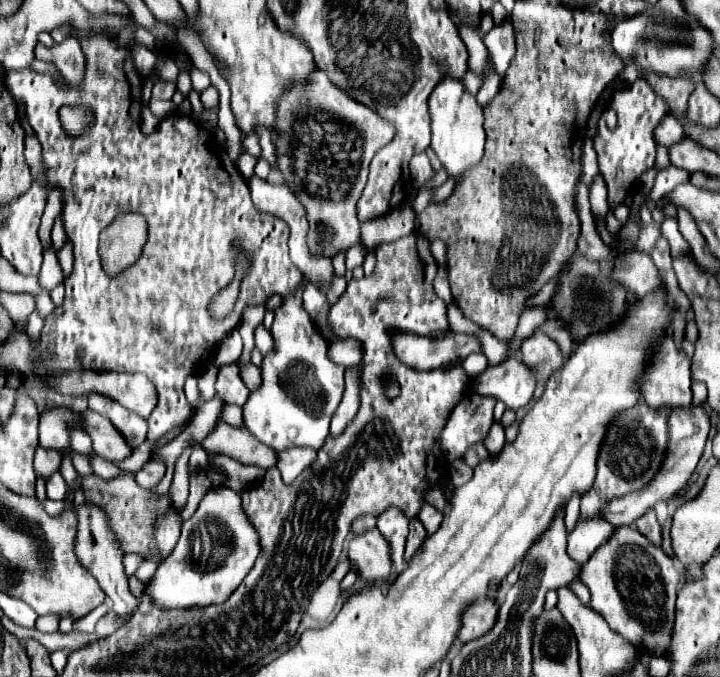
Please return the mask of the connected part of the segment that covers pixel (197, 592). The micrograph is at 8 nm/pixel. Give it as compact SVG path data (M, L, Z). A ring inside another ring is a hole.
M215 487L201 499L191 519L183 521L175 549L157 567L145 591L159 609L189 609L225 603L251 571L259 551L259 533L243 511L241 493L229 487Z

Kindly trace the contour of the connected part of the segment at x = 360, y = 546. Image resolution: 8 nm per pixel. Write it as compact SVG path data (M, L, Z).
M365 531L349 543L349 559L367 581L387 579L391 573L389 541L377 531Z

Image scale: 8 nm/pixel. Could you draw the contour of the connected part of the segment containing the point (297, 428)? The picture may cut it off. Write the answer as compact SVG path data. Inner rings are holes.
M303 285L293 295L283 297L283 305L275 311L271 327L275 349L263 357L263 383L243 405L245 427L273 451L293 447L317 449L317 425L319 421L331 421L345 391L345 367L329 359L329 341L315 331L315 323L303 309L301 291Z

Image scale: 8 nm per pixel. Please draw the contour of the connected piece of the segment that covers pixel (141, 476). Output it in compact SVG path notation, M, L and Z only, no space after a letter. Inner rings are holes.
M149 461L137 471L137 483L141 483L141 487L153 489L163 479L163 475L165 475L165 465L161 461Z

